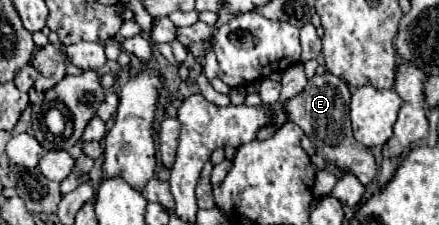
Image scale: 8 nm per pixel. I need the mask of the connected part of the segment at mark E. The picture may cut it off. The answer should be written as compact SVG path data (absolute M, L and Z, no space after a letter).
M315 74L305 90L301 94L297 94L293 100L287 100L287 114L289 120L295 122L311 140L313 150L323 156L325 160L331 160L333 164L337 164L339 168L349 168L363 186L371 184L371 180L377 174L377 166L375 166L375 158L371 154L369 148L365 148L363 144L357 144L357 140L353 138L351 132L351 120L349 120L349 88L347 84L333 76L333 74Z

